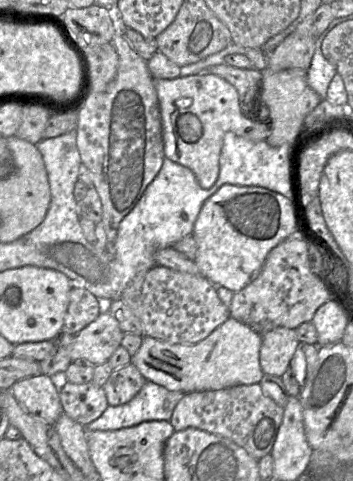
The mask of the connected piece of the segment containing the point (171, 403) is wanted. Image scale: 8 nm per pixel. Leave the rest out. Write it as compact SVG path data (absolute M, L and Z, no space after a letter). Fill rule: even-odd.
M147 381L128 403L108 406L103 414L85 426L86 431L110 431L136 426L145 421L169 421L184 393L169 391Z

